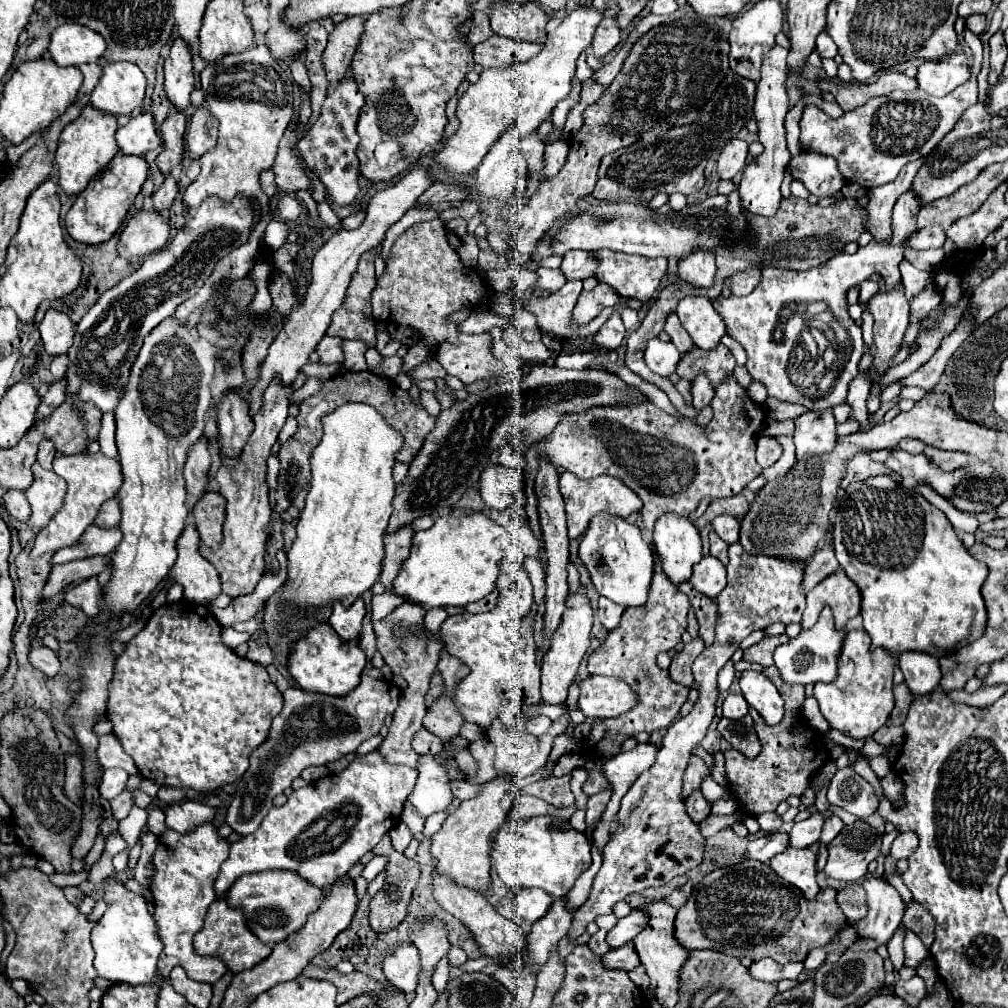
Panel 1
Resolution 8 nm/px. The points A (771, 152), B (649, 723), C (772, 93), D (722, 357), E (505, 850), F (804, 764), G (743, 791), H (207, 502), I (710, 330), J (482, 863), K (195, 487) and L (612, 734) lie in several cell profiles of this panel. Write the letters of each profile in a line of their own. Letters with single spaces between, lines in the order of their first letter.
A C
B L
D
E
F G
H
I
J
K

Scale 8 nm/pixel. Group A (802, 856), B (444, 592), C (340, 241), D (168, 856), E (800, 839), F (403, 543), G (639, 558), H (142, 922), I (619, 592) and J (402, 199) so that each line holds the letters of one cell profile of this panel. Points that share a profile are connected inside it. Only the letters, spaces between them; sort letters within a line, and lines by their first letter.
A
B
C J
D
E
F
G I
H

